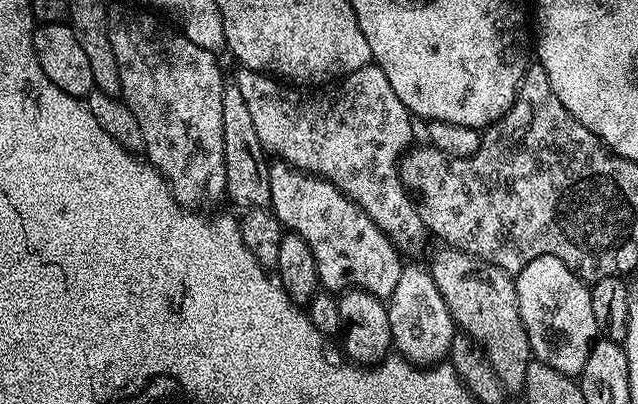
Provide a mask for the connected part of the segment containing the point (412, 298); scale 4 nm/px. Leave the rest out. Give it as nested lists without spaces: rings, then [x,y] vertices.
[[[408,263],[386,304],[390,315],[390,331],[394,349],[399,356],[417,367],[431,367],[443,362],[452,352],[452,340],[458,336],[458,326],[446,307],[446,299],[438,291],[431,272],[420,263]]]

